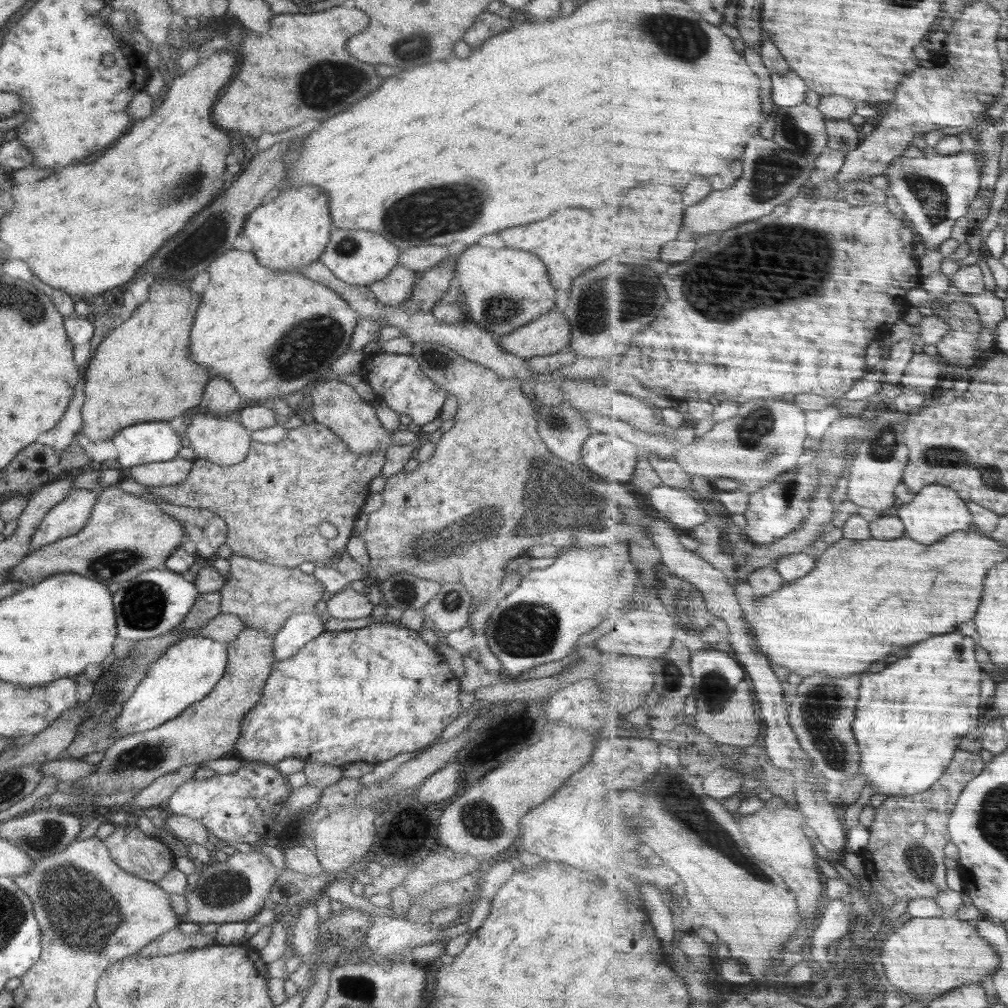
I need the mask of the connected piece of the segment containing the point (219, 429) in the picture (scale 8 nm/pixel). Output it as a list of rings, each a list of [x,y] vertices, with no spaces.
[[[200,413],[187,426],[186,437],[195,459],[205,459],[221,466],[234,466],[246,460],[252,439],[250,430],[227,416]]]

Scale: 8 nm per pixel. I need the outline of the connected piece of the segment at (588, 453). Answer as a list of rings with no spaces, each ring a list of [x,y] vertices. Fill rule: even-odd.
[[[594,432],[588,436],[580,450],[584,466],[592,474],[598,474],[604,480],[626,482],[634,478],[636,466],[640,462],[642,448],[624,438],[620,434],[611,436]]]

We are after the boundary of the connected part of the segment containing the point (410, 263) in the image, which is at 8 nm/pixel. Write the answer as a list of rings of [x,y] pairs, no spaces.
[[[447,245],[415,246],[402,250],[398,263],[422,274],[445,258],[449,258]]]

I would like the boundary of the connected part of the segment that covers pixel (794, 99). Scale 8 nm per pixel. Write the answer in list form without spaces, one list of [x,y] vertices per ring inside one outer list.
[[[773,74],[774,100],[779,107],[795,107],[806,102],[808,96],[808,84],[798,74]]]

